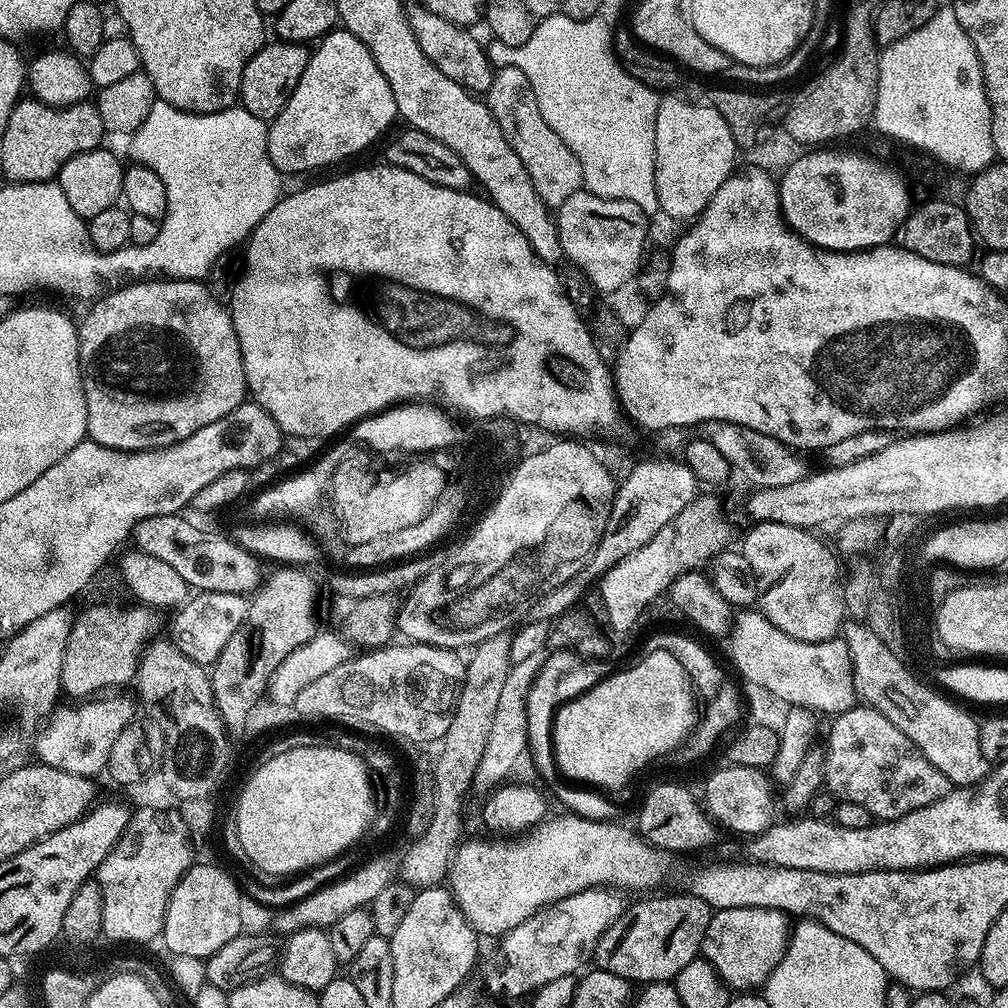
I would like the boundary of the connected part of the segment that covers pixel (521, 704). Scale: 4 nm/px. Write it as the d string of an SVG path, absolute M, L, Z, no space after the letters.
M548 648L538 650L533 653L533 656L527 657L525 661L513 664L510 674L506 676L505 685L502 686L501 695L498 698L497 709L494 710L491 734L487 739L478 770L475 771L475 777L472 780L473 789L477 793L480 791L486 794L501 785L508 778L506 776L511 772L523 752L525 755L529 736L529 692L537 674L545 664L548 654Z

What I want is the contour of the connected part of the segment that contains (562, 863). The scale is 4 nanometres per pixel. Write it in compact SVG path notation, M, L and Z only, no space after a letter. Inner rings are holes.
M563 815L541 820L527 834L517 835L517 840L472 840L457 848L450 869L450 891L460 913L481 937L503 938L539 908L587 888L629 888L644 894L671 878L673 853L648 843L639 831L631 832L617 822Z

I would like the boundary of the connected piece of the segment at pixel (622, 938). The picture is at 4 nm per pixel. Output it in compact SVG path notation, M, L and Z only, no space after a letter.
M660 894L637 899L640 901L629 908L627 905L614 923L600 935L600 941L594 949L595 967L599 971L647 986L675 981L682 966L701 955L702 938L706 934L706 926L710 926L714 911L712 907L702 902L702 898L691 894L656 895Z

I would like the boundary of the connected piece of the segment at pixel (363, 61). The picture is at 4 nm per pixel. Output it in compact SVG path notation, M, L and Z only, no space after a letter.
M333 30L315 45L309 55L306 70L298 78L298 86L290 94L286 106L268 124L268 153L270 162L281 174L288 172L312 172L327 164L336 164L347 156L356 156L363 148L368 148L394 121L398 113L390 82L382 78L382 70L374 62L370 50L354 34L343 30Z

